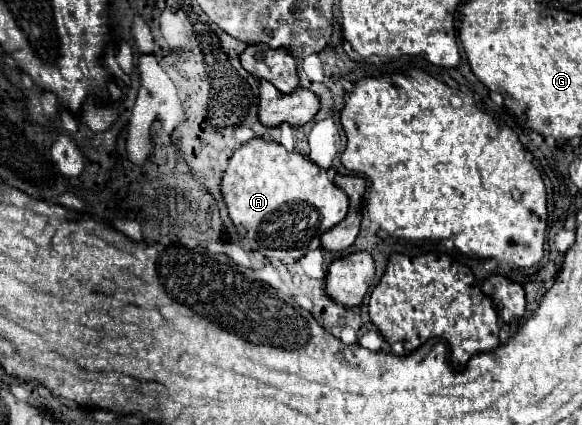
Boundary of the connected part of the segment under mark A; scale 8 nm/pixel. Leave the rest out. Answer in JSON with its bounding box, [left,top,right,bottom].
[221,137,349,259]

